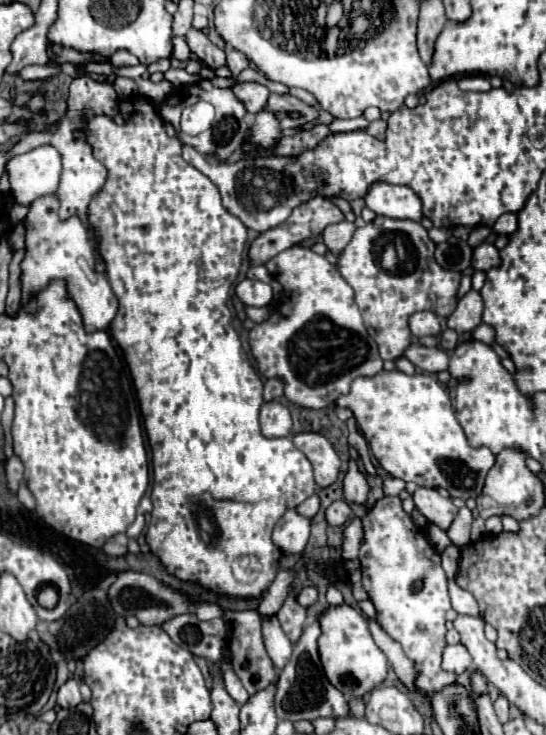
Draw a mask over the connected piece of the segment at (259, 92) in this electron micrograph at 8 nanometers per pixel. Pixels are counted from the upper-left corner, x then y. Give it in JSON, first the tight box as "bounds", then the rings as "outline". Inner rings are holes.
{"bounds":[233,82,269,114],"outline":[[[237,82],[233,88],[233,94],[237,96],[237,100],[245,106],[247,114],[257,114],[259,110],[263,110],[263,106],[267,104],[267,96],[269,90],[261,84],[253,84],[253,82]]]}

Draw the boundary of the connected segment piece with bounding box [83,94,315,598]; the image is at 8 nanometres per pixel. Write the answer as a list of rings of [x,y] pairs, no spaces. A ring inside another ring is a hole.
[[[131,94],[131,98],[125,98],[119,102],[119,112],[121,112],[123,124],[117,124],[107,114],[97,114],[97,116],[89,118],[83,128],[87,142],[93,148],[93,156],[99,162],[103,162],[107,168],[107,182],[93,196],[93,200],[87,208],[87,224],[89,224],[91,236],[95,238],[99,256],[105,264],[105,274],[111,282],[111,288],[113,288],[115,296],[119,298],[119,312],[113,318],[109,330],[111,330],[111,336],[115,338],[115,342],[119,344],[119,348],[123,350],[125,362],[131,370],[131,378],[133,378],[137,398],[141,404],[145,432],[147,432],[149,446],[151,446],[153,512],[151,512],[151,520],[149,520],[149,528],[147,528],[147,544],[151,546],[151,552],[165,564],[167,572],[171,572],[171,574],[175,572],[175,576],[181,580],[199,582],[205,588],[211,588],[221,594],[229,594],[233,598],[261,596],[279,572],[277,560],[281,558],[281,552],[273,544],[271,532],[273,532],[277,520],[289,508],[295,508],[305,498],[315,494],[315,480],[313,480],[313,468],[311,468],[309,460],[305,458],[303,452],[299,452],[295,448],[291,438],[267,440],[261,434],[259,408],[263,404],[263,382],[261,382],[261,376],[257,374],[257,370],[251,365],[237,332],[231,326],[231,312],[227,308],[227,298],[229,298],[229,290],[231,290],[231,286],[239,274],[239,268],[241,268],[241,254],[243,254],[245,242],[247,242],[247,228],[239,222],[239,218],[235,218],[233,214],[229,214],[223,208],[217,186],[205,174],[201,174],[199,170],[195,170],[191,164],[187,164],[181,158],[179,142],[175,142],[175,138],[169,138],[165,134],[165,122],[149,98],[145,98],[141,94]],[[233,498],[239,498],[239,506],[225,504],[227,500],[233,500]],[[241,556],[255,556],[255,580],[253,582],[239,582],[233,574],[233,562]]]

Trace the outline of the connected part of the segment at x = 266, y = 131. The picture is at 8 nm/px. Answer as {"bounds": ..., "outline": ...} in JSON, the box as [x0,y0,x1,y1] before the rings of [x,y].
{"bounds":[249,112,281,148],"outline":[[[259,112],[255,116],[255,124],[251,128],[249,140],[257,146],[271,148],[279,142],[279,138],[281,138],[281,128],[279,128],[279,120],[273,116],[273,112]]]}

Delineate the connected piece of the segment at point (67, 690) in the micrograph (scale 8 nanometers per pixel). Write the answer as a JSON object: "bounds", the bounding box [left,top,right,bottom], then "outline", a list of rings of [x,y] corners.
{"bounds":[57,678,81,708],"outline":[[[69,678],[57,694],[57,704],[61,708],[75,708],[77,704],[81,704],[81,692],[79,692],[79,684],[75,678]]]}

